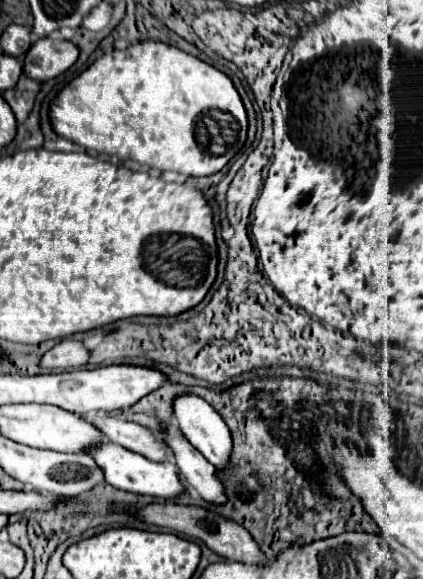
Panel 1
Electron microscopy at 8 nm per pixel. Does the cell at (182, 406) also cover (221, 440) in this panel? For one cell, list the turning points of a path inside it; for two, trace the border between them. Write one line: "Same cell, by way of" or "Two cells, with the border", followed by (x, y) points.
Same cell, by way of (201, 423)

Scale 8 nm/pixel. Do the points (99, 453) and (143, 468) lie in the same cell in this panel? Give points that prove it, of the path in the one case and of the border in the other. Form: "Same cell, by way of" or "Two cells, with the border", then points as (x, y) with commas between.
Same cell, by way of (121, 467)

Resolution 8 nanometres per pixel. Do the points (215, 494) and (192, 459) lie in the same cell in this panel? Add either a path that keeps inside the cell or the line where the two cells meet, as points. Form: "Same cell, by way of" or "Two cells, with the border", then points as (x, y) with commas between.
Same cell, by way of (206, 476)

